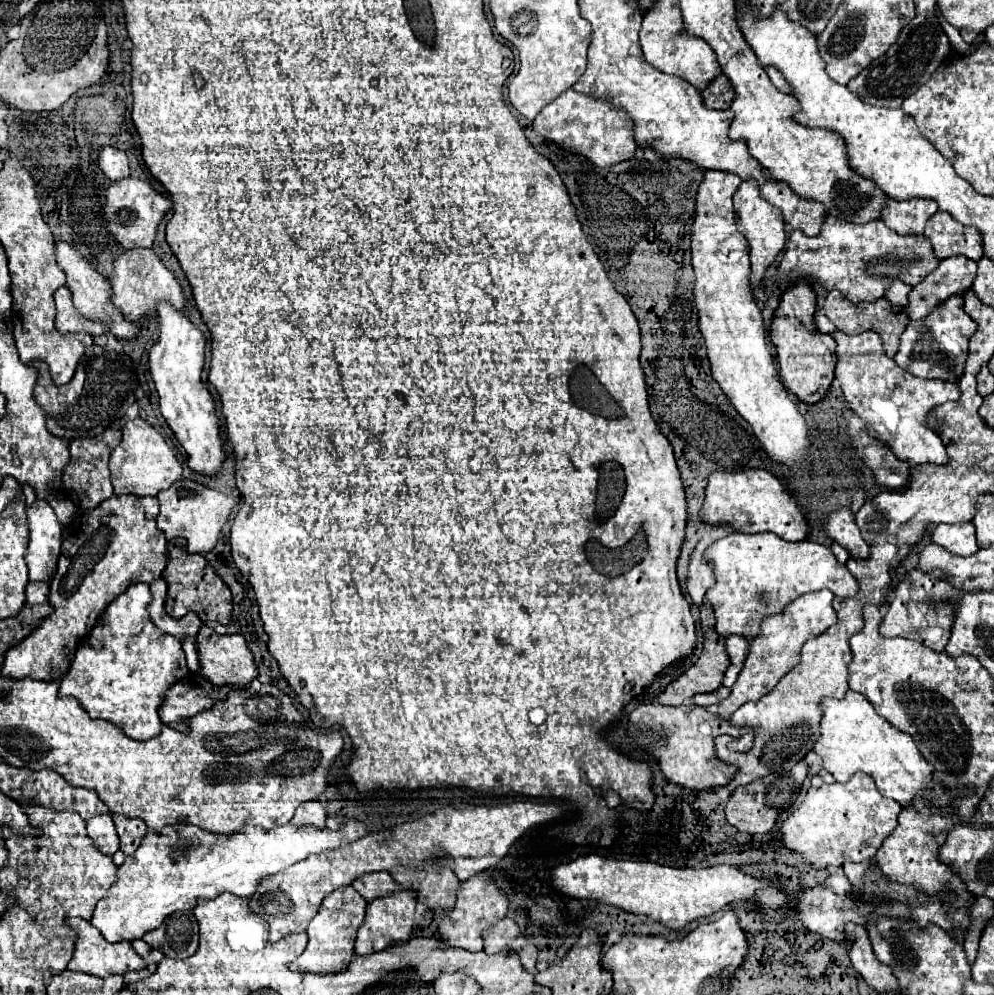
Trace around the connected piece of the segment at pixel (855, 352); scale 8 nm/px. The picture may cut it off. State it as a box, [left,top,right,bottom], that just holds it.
[830,330,958,464]

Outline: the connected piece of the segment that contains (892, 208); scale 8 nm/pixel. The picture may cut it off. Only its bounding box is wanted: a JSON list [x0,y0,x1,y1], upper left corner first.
[882,200,938,236]

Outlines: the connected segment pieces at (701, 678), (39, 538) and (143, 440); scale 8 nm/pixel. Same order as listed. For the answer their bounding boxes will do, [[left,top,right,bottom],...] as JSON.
[[660,608,730,706],[26,500,62,582],[110,420,182,496]]

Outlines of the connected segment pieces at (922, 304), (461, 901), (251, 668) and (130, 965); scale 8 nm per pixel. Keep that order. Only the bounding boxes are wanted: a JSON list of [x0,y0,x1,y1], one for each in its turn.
[[906,256,976,320],[438,870,508,950],[196,628,258,688],[66,918,146,978]]

